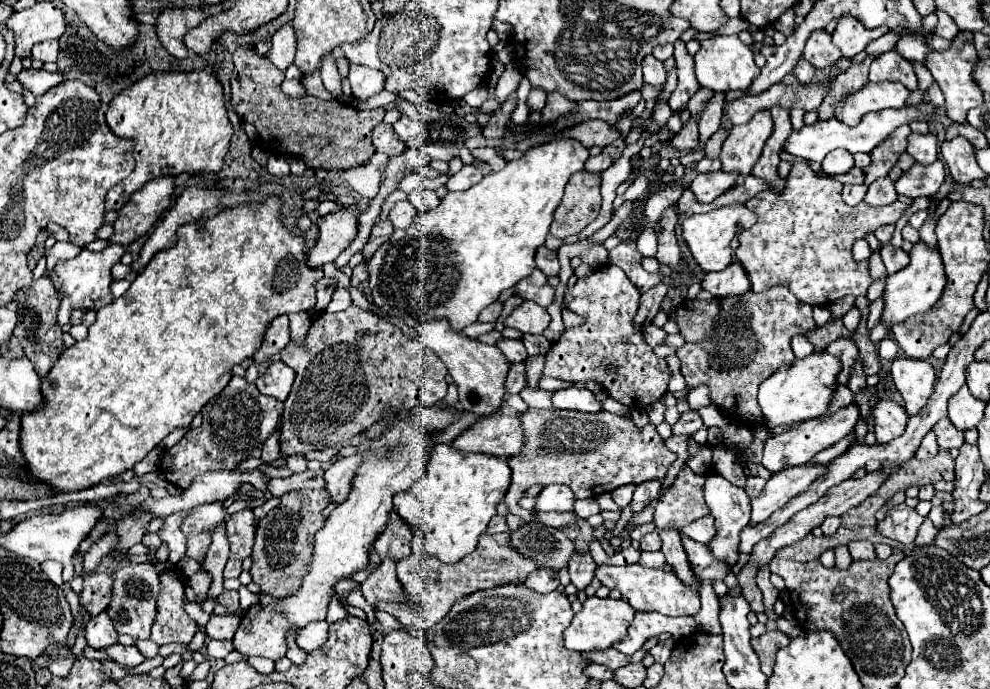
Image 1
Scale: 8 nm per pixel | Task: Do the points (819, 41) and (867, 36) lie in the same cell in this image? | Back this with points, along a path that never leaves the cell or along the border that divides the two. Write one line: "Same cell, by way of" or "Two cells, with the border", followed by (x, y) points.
Two cells, with the border (831, 34), (832, 42), (839, 48), (839, 51), (842, 53), (843, 57)

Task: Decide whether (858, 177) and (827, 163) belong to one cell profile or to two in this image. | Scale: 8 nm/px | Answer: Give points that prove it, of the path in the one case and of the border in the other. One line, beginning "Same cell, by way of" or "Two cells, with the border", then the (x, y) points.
Two cells, with the border (834, 177), (835, 175), (847, 174), (848, 172), (850, 172), (850, 170), (852, 170), (852, 168), (855, 167)

